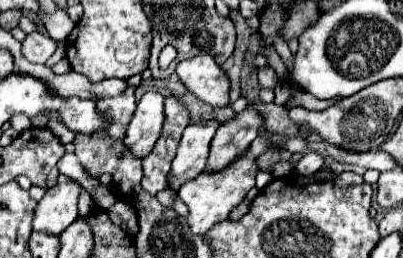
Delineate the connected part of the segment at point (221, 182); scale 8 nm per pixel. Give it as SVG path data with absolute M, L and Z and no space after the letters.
M256 138L246 156L236 160L232 166L228 166L224 172L216 172L216 174L200 174L198 178L186 182L180 190L178 190L178 196L182 198L182 202L188 206L188 216L186 216L186 222L192 230L192 234L204 234L208 232L214 224L218 222L224 222L228 220L228 214L244 200L246 192L254 186L254 178L256 178L256 172L258 172L258 166L256 166L256 156L262 154L266 148L274 148L272 144L268 144L268 140L264 138Z

